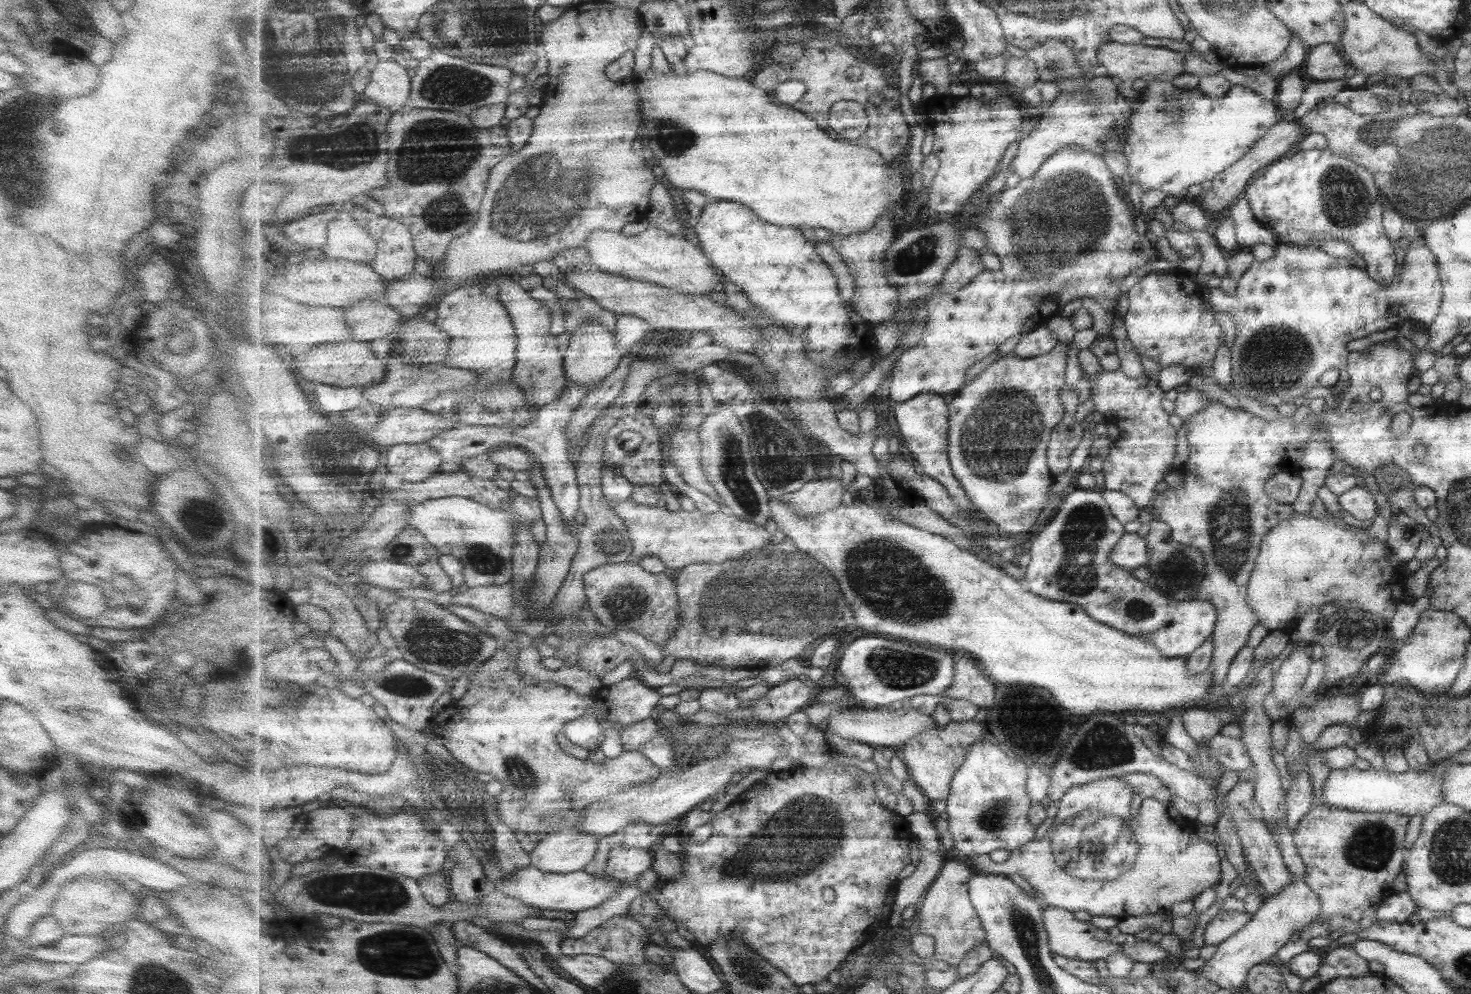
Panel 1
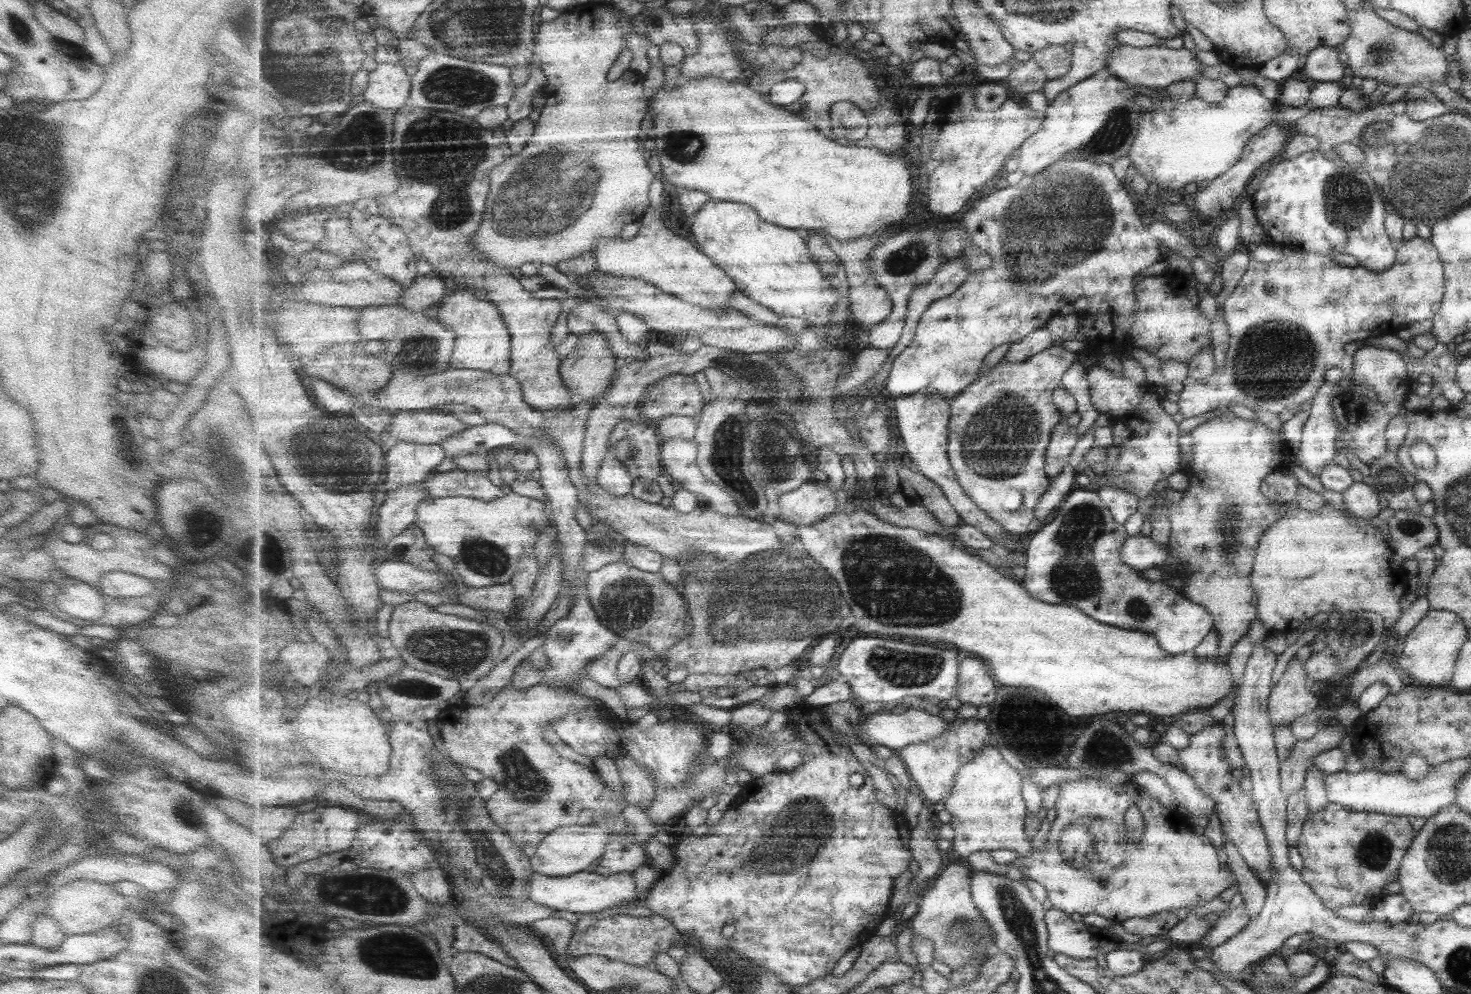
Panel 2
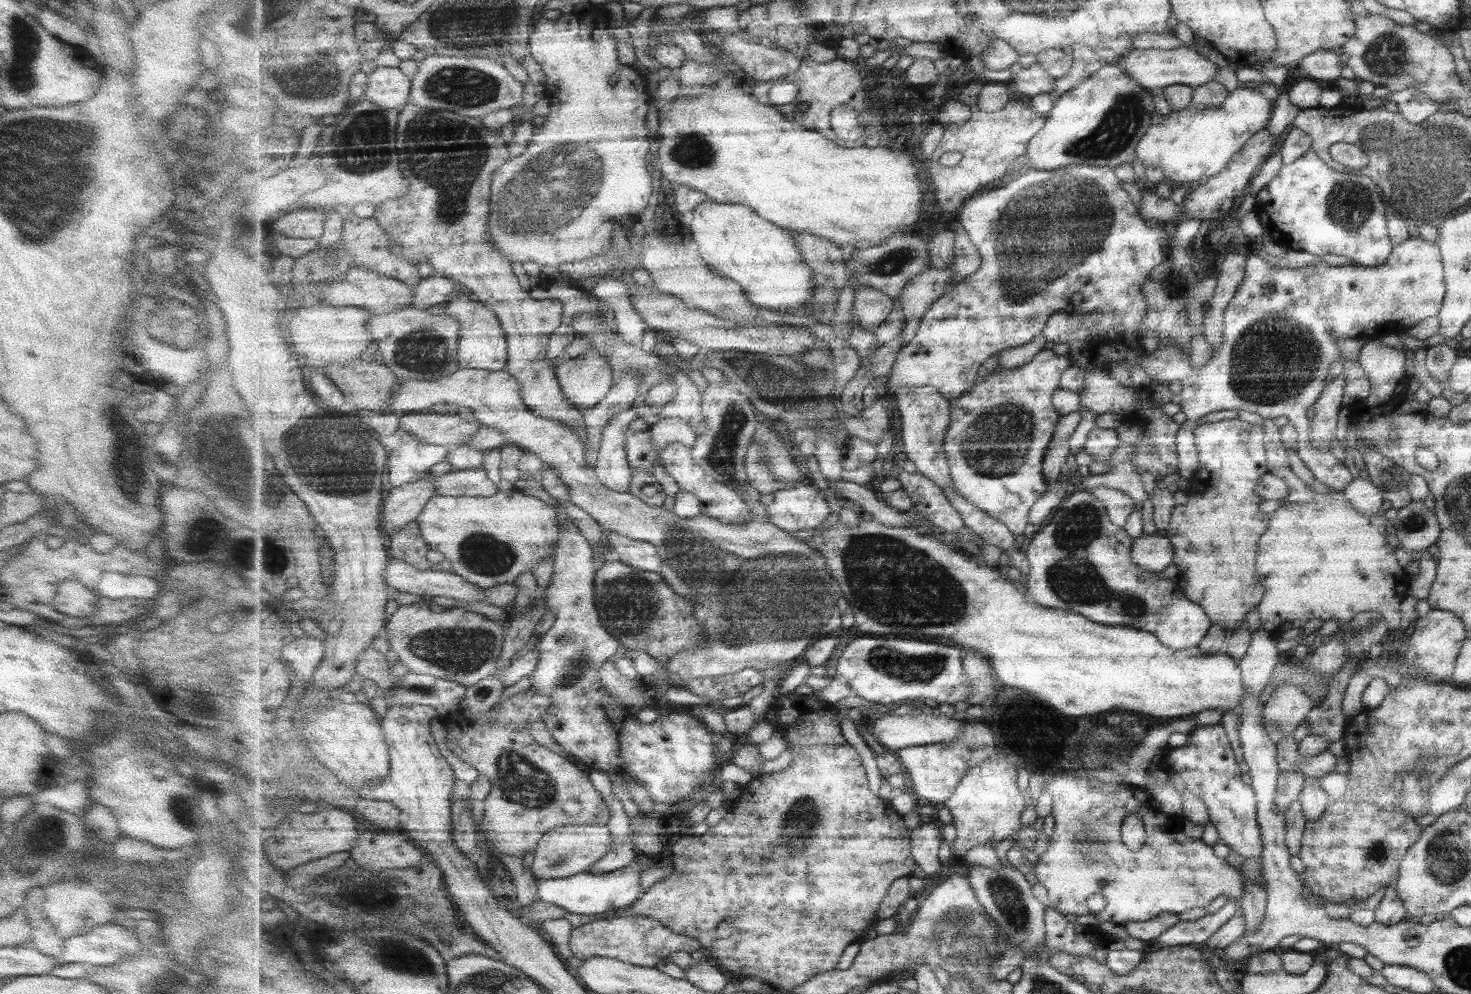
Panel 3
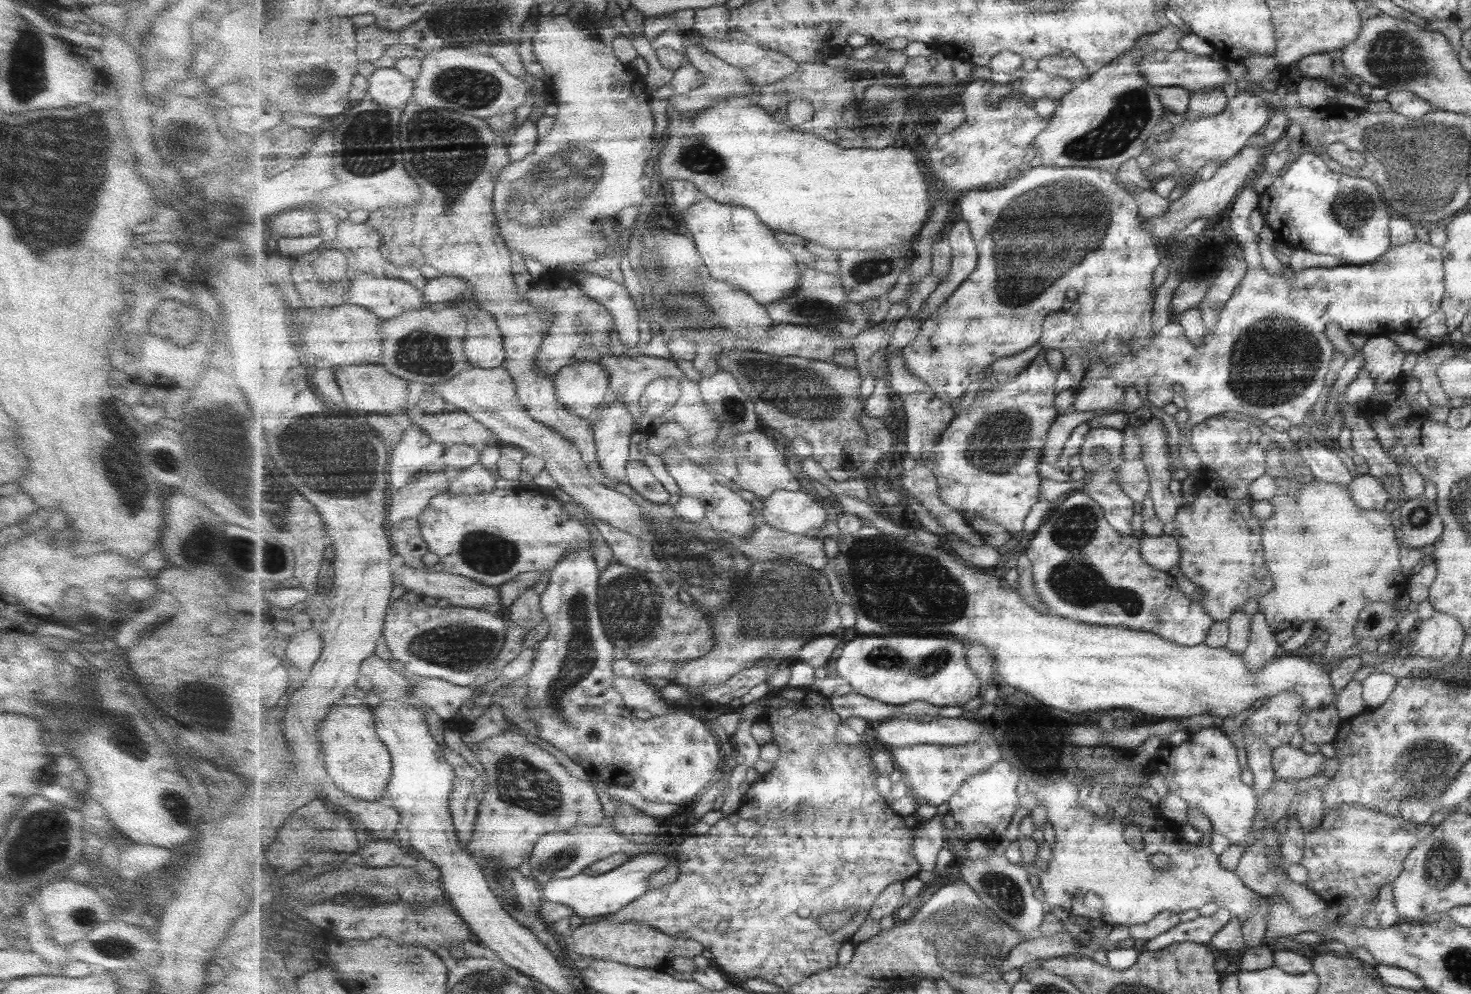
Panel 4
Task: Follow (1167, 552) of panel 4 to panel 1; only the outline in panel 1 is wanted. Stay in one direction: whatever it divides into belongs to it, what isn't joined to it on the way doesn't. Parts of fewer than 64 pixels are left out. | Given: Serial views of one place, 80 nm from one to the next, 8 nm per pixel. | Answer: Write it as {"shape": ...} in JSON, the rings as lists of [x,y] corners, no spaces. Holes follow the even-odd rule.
{"shape":[[[1128,534],[1123,536],[1110,556],[1119,566],[1131,571],[1150,564],[1152,552],[1147,539],[1141,534]]]}

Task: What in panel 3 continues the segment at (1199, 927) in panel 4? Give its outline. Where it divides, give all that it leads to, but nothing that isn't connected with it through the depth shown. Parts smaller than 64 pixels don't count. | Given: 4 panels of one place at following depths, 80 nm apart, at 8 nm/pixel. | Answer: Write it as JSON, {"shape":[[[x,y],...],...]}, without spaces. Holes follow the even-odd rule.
{"shape":[[[1227,901],[1213,914],[1207,914],[1196,920],[1178,920],[1155,938],[1157,948],[1166,948],[1179,945],[1204,944],[1219,927],[1223,926],[1238,908],[1235,901]]]}

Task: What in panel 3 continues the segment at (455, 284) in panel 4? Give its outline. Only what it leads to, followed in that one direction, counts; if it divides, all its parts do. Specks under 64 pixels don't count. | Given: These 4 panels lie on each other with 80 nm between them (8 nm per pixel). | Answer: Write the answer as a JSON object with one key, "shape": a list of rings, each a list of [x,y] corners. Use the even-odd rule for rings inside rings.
{"shape":[[[434,274],[424,278],[423,282],[414,289],[414,304],[412,306],[426,309],[438,304],[444,307],[462,291],[461,285],[457,281]]]}

